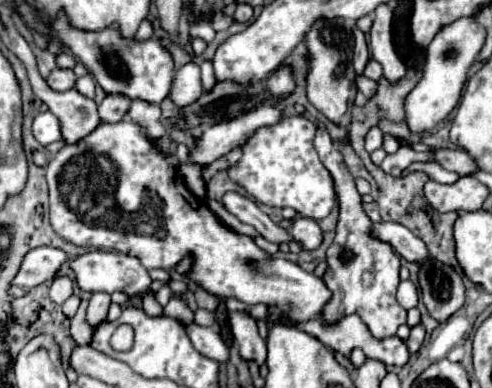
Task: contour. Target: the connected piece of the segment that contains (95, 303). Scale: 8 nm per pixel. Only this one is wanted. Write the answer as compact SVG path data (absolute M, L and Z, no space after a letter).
M94 293L88 305L88 323L90 325L98 325L102 321L106 321L108 309L110 309L110 293Z

